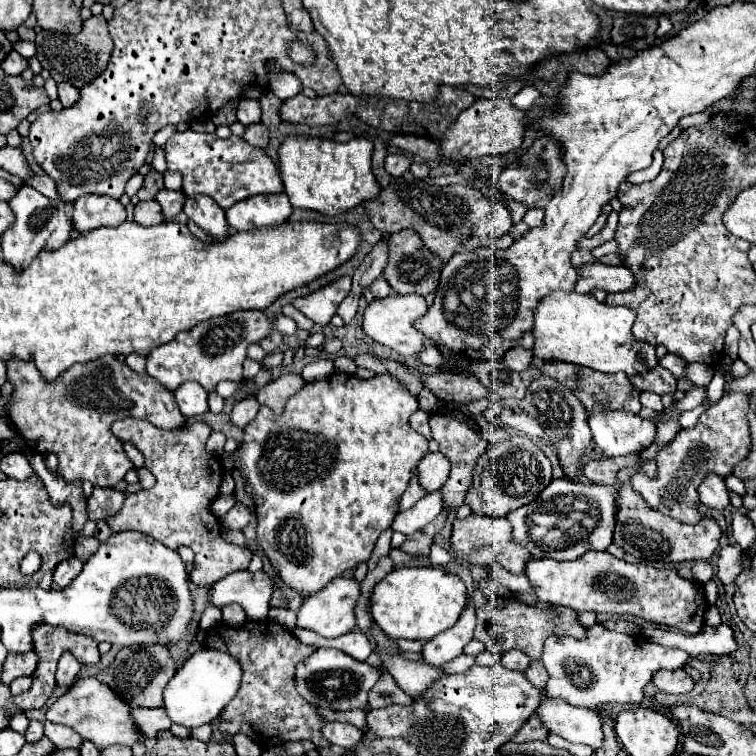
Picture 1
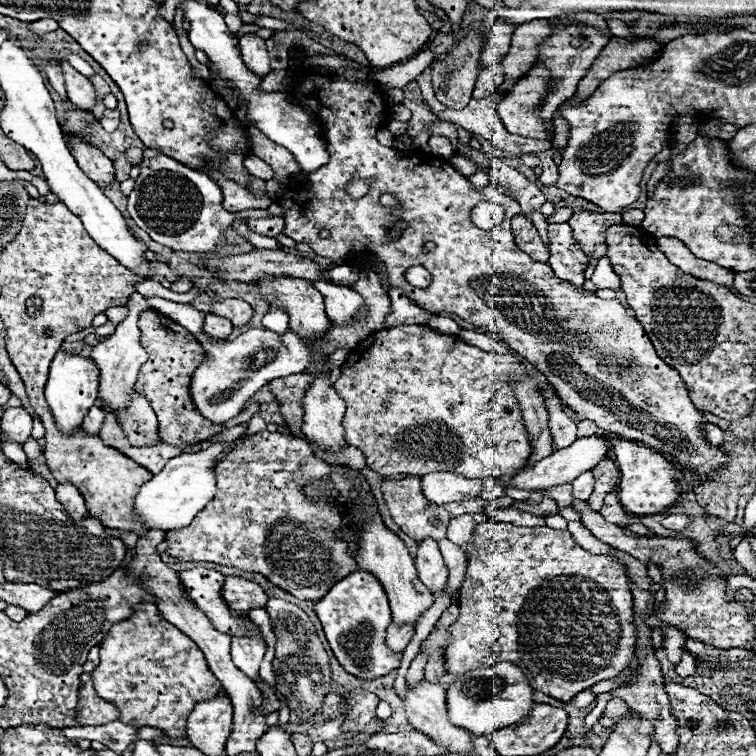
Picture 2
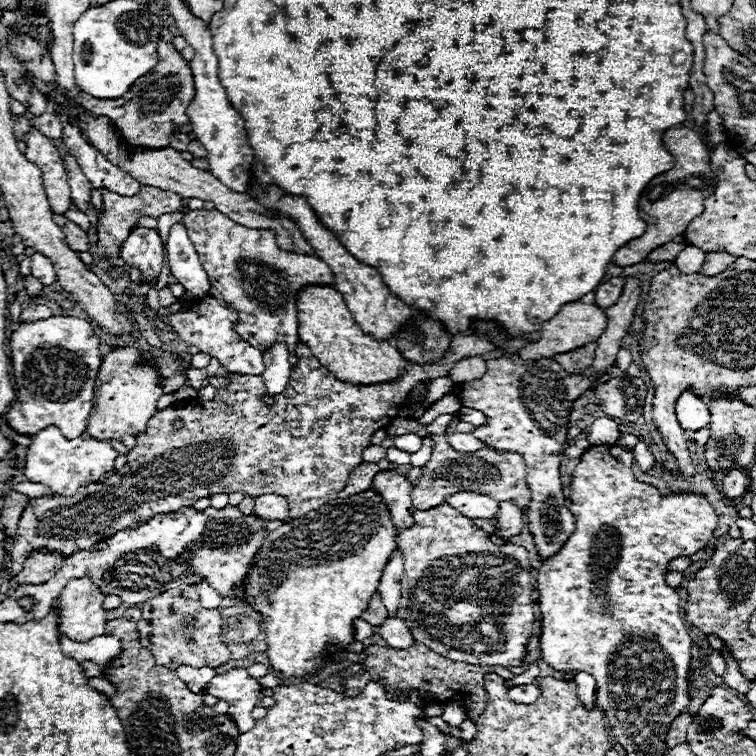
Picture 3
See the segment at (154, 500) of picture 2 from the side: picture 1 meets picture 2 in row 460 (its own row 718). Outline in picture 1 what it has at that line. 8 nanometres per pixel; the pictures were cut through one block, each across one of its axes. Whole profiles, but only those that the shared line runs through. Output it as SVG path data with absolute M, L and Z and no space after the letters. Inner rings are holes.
M200 648L190 660L186 660L174 678L168 682L164 690L164 710L172 724L180 724L186 728L196 728L202 724L210 724L220 716L224 706L236 696L240 686L240 664L218 650Z

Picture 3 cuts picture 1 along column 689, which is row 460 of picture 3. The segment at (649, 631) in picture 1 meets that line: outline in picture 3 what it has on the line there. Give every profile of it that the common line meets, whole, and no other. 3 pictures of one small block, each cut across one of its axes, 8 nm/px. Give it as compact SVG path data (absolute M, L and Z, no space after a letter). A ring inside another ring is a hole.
M644 442L636 444L636 446L632 448L632 454L634 454L634 462L638 464L638 468L640 468L642 472L648 472L648 470L654 466L654 456L648 452L648 448L644 446Z

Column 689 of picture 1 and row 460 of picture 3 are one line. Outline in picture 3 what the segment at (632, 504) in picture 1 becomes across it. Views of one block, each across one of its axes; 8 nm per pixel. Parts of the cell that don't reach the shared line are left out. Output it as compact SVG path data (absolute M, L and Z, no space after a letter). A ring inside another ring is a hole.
M494 358L486 360L486 368L488 370L480 380L460 384L460 392L456 392L456 396L462 406L480 410L486 416L486 424L476 426L472 432L478 440L502 450L520 452L520 456L524 456L526 480L532 492L532 502L526 512L528 530L534 536L538 554L542 558L554 556L576 528L574 516L564 506L560 484L560 458L568 438L572 404L594 386L594 378L584 374L568 374L552 358Z

